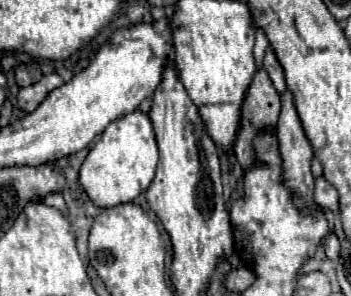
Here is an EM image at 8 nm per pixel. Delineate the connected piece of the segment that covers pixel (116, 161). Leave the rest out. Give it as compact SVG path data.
M136 109L114 119L98 139L98 143L88 153L86 161L80 167L80 183L86 189L88 197L98 207L120 205L124 201L136 199L142 191L148 189L154 179L158 163L158 147L154 139L154 129L150 117Z

